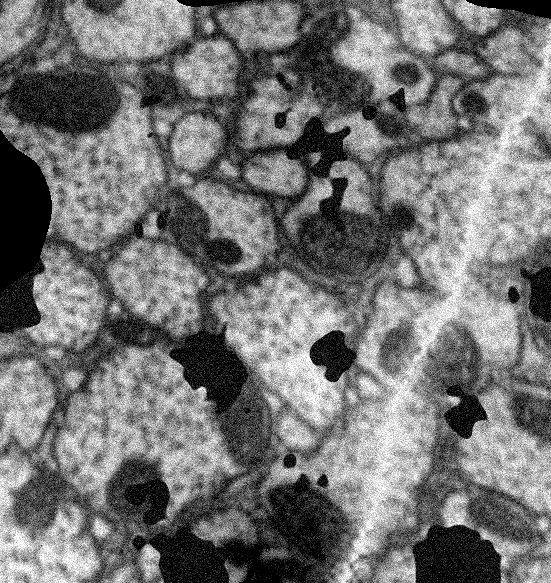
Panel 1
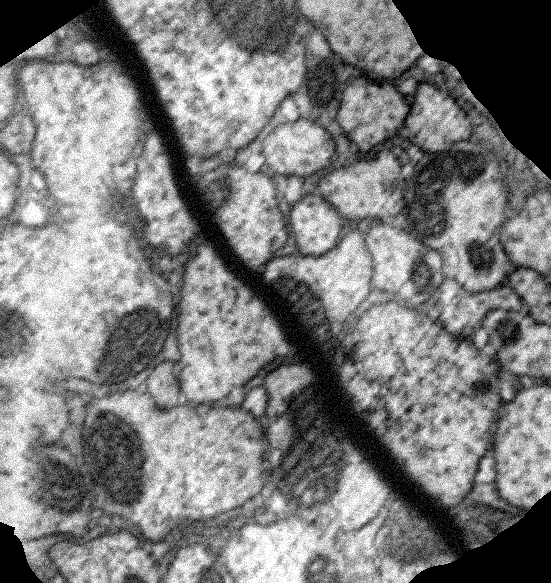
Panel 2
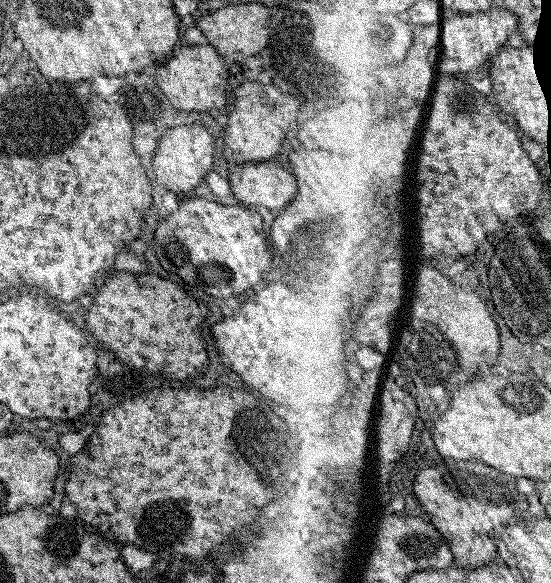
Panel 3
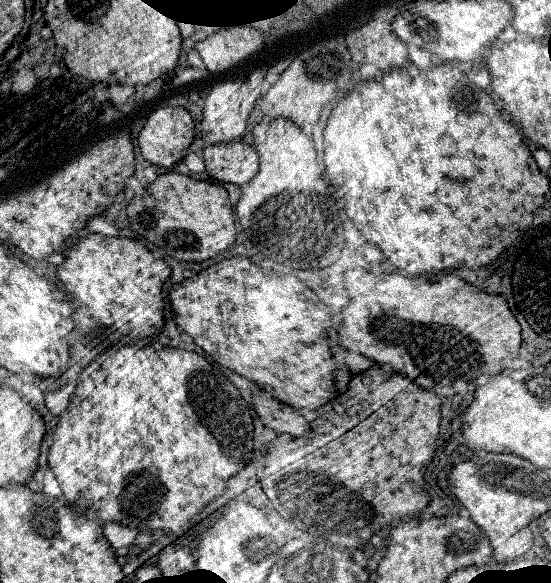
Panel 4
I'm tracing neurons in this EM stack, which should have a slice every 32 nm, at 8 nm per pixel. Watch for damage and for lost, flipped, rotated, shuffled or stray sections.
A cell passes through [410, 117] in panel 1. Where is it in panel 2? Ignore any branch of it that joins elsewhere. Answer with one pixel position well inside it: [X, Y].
[462, 314]

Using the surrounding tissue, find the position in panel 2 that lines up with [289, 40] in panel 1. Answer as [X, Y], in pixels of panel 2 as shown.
[435, 144]

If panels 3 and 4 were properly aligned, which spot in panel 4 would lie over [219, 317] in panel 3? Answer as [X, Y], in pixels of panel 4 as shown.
[177, 279]

